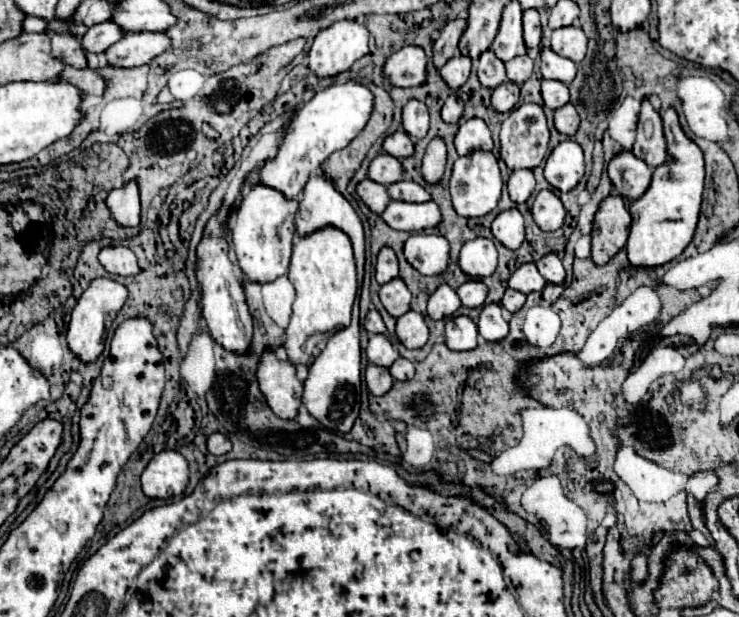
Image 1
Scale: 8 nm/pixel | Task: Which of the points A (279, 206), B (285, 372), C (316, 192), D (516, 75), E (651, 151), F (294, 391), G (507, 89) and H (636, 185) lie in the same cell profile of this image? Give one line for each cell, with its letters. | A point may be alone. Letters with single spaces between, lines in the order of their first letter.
A
B F
C
D
E
G
H

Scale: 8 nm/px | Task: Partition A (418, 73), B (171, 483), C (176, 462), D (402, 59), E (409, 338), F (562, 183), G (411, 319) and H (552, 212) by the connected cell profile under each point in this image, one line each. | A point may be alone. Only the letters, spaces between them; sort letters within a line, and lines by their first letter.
A D
B C
E G
F
H

